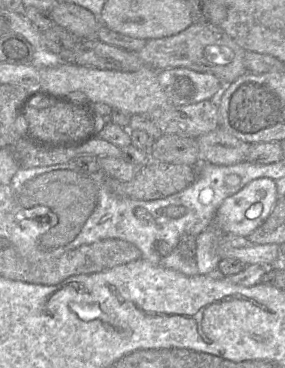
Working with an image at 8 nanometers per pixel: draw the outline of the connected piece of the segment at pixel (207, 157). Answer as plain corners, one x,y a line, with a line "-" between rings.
222,127
197,138
200,162
233,165
246,159
251,144
234,137

